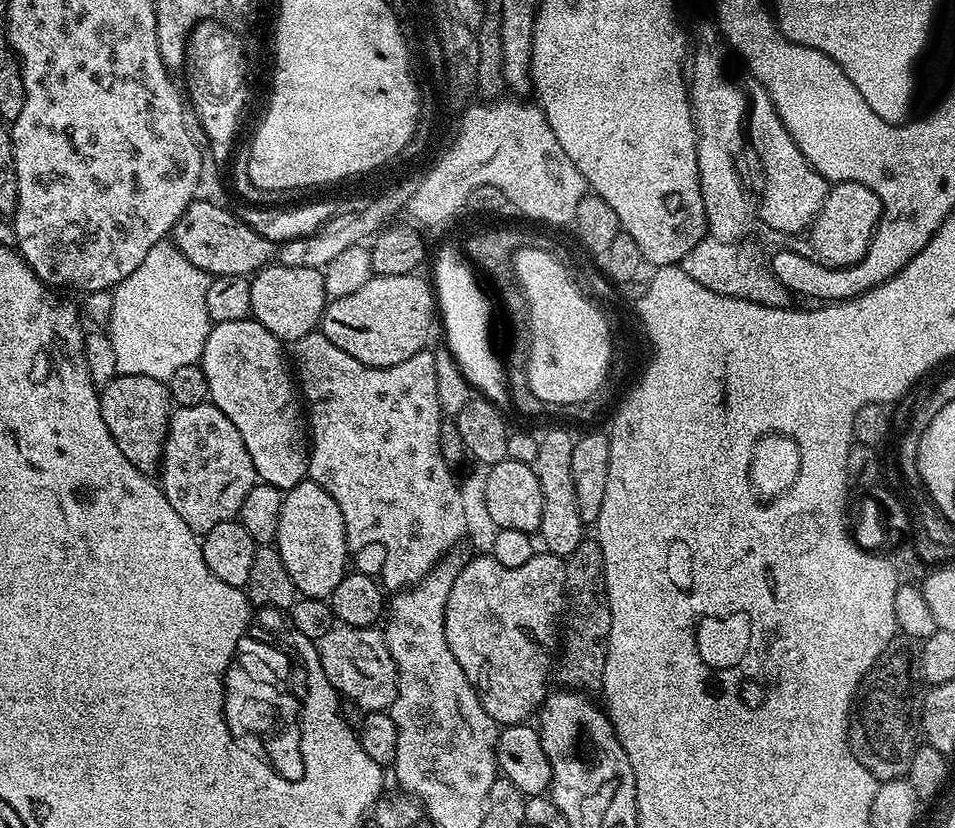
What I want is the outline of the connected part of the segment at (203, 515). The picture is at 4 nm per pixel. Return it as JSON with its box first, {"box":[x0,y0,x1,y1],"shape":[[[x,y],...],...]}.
{"box":[158,402,258,534],"shape":[[[209,402],[198,406],[176,408],[168,423],[168,437],[164,443],[164,454],[158,469],[158,483],[166,494],[166,502],[174,506],[174,510],[182,517],[182,522],[190,526],[190,530],[203,534],[214,530],[218,522],[237,519],[242,502],[246,502],[246,494],[258,483],[254,462],[246,450],[246,442],[242,434],[238,434],[238,426],[222,414],[215,404]]]}

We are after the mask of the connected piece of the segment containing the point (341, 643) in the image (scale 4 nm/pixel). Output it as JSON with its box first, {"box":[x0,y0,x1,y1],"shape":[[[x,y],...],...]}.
{"box":[316,626,396,712],"shape":[[[333,626],[330,634],[322,634],[316,649],[322,658],[322,670],[326,670],[326,678],[336,687],[337,692],[347,703],[355,704],[361,712],[388,712],[396,697],[396,667],[394,658],[390,658],[390,650],[384,641],[383,631],[379,627],[350,628]]]}

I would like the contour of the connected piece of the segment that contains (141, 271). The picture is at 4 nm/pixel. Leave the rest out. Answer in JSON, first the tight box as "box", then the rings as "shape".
{"box":[106,243,213,382],"shape":[[[175,243],[150,246],[142,266],[111,289],[113,306],[106,333],[114,346],[119,375],[142,374],[167,382],[174,370],[199,361],[213,325],[206,310],[209,279],[208,273],[187,260]]]}

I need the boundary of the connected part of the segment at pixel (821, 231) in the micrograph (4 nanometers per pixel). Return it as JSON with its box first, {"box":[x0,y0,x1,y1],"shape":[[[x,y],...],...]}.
{"box":[810,180,880,268],"shape":[[[849,180],[833,183],[820,213],[810,227],[811,251],[815,259],[827,264],[829,268],[849,268],[851,264],[858,263],[870,246],[876,225],[880,223],[880,213],[880,199],[874,190]]]}

